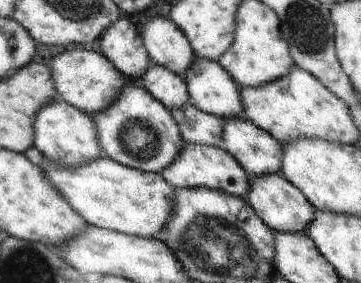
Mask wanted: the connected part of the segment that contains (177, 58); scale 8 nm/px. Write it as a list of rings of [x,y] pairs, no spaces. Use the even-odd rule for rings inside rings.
[[[162,16],[160,18],[150,18],[148,22],[146,20],[140,22],[139,18],[136,24],[152,62],[184,78],[190,67],[195,63],[196,56],[181,28],[174,24],[172,19],[162,18]]]

